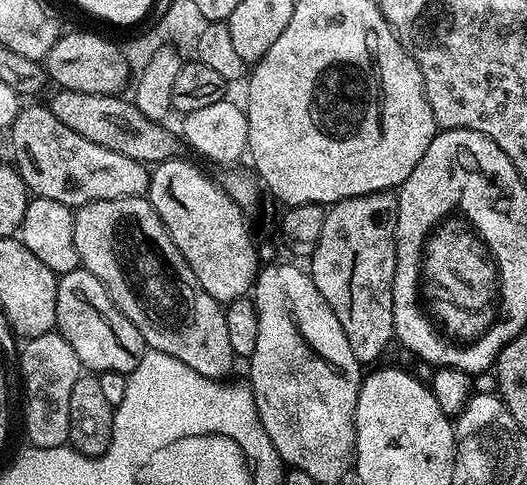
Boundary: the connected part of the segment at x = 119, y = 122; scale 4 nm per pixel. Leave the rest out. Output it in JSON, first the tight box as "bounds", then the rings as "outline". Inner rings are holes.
{"bounds":[49,88,181,166],"outline":[[[64,88],[56,91],[56,96],[49,101],[52,114],[62,125],[69,126],[74,133],[98,146],[103,146],[114,153],[128,155],[146,166],[154,166],[180,155],[181,141],[174,131],[166,128],[167,124],[151,120],[130,100],[122,100],[122,95],[102,96],[85,94],[81,90]]]}

